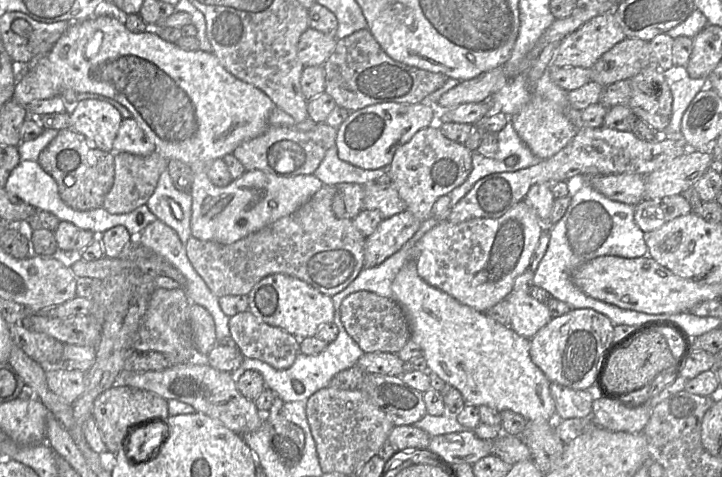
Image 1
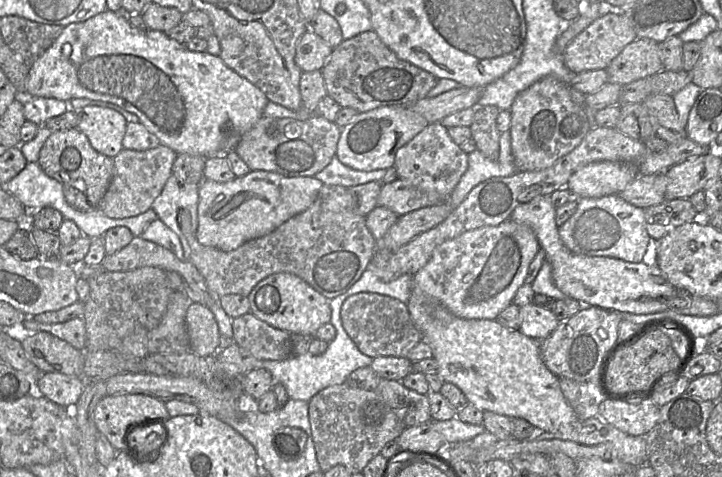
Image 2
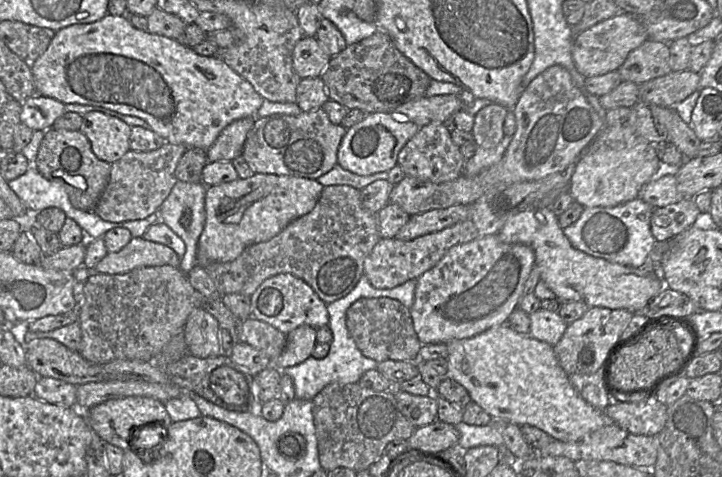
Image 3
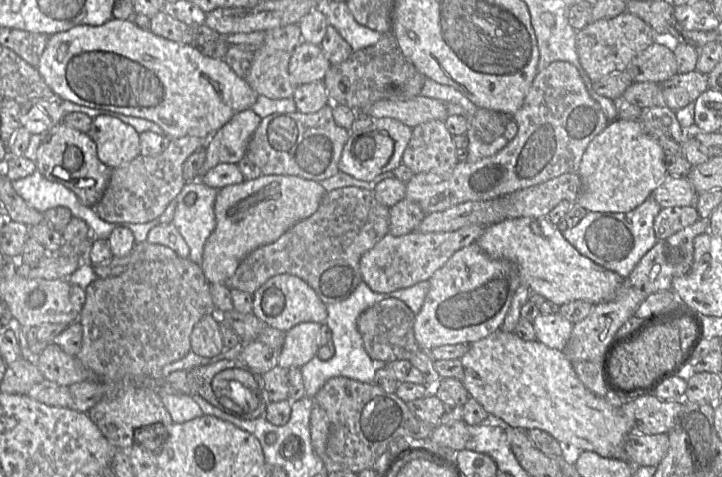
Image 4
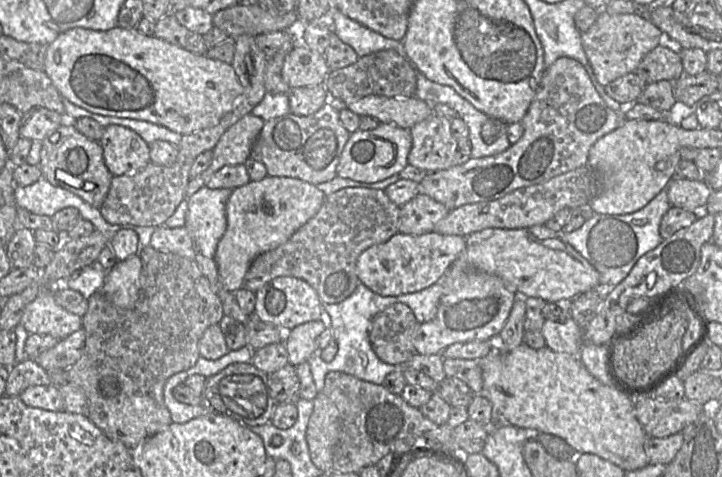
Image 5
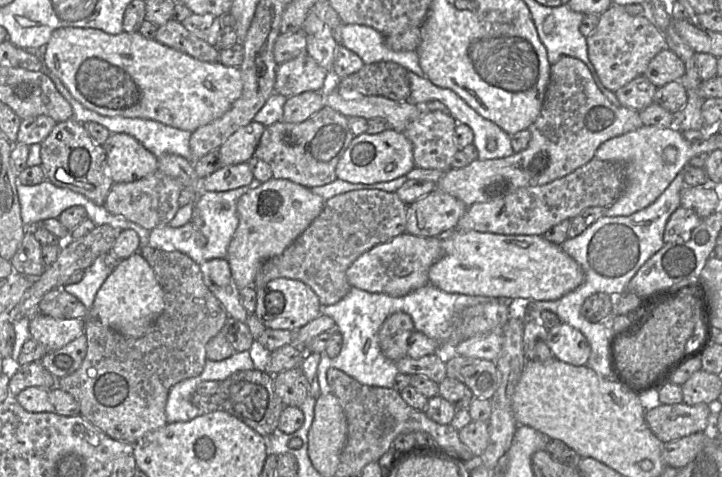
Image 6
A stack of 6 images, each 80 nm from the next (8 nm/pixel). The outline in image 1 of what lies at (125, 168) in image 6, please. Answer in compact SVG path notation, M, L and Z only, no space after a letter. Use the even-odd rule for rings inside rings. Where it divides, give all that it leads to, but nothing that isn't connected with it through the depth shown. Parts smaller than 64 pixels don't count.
M88 99L71 106L69 113L68 129L82 134L93 147L112 152L123 119L115 107L104 101Z

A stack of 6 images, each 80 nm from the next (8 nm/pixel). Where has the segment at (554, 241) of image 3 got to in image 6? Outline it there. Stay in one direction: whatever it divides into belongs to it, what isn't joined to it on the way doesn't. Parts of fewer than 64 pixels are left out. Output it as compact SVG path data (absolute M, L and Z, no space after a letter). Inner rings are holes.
M454 230L444 236L444 255L429 270L429 284L446 293L504 300L556 300L583 281L580 265L542 235Z

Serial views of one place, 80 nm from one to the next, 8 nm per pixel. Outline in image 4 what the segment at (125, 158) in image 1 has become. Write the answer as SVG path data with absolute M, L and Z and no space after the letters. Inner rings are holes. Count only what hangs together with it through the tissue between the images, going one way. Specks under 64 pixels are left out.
M195 136L171 139L168 148L161 154L156 156L139 155L131 162L113 169L108 187L101 201L94 207L99 217L108 223L148 223L158 219L185 186L184 162L196 150L205 148L207 140Z

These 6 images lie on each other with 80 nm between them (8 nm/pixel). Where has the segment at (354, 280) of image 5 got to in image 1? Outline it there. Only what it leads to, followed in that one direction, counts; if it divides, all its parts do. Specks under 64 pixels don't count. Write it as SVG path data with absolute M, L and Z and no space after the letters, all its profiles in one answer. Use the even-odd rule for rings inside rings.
M323 184L317 193L292 214L232 244L224 245L191 236L185 245L187 257L208 288L218 298L227 295L248 295L261 279L278 273L294 276L332 297L344 290L364 268L363 247L366 239L355 227L352 219L337 218L333 213L334 186Z

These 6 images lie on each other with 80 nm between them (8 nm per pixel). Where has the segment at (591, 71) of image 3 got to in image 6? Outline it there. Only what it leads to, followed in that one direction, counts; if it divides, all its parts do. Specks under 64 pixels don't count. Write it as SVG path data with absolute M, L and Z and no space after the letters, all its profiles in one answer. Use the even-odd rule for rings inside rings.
M611 5L599 15L595 30L586 37L588 57L604 87L613 93L644 74L650 61L667 48L664 36L649 14L630 15L623 6Z

